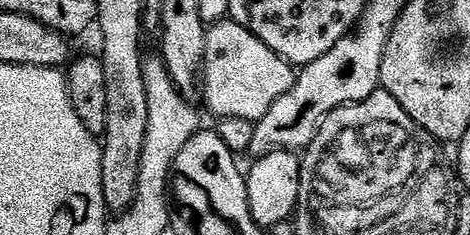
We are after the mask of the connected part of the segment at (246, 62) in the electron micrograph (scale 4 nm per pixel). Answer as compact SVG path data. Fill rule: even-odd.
M227 20L213 23L206 31L206 77L204 79L204 103L215 114L215 119L239 118L257 124L261 118L294 86L296 77L295 67L291 66L268 44L264 44L248 28L244 28L239 22Z

